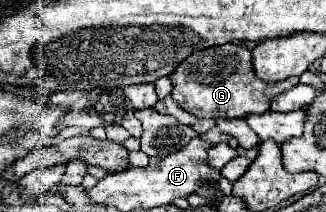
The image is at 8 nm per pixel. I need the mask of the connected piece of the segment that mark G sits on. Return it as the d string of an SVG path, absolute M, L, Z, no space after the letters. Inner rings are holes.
M226 43L218 47L210 47L206 51L198 51L190 55L184 63L178 65L174 75L172 97L174 101L186 109L188 113L204 119L244 119L246 115L266 113L276 95L298 85L298 77L290 77L284 81L262 81L256 77L252 67L250 51L238 43Z

